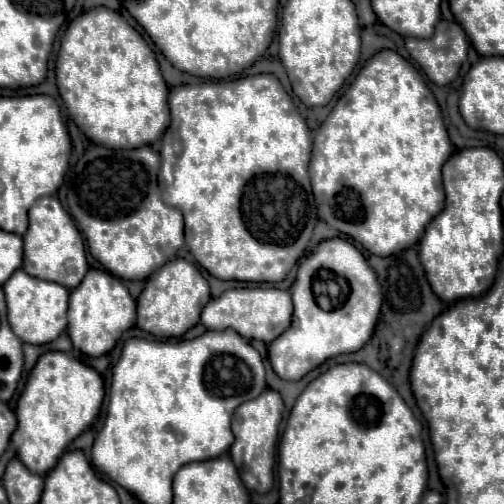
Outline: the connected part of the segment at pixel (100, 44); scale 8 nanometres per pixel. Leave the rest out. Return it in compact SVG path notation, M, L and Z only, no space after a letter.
M96 7L76 17L60 41L56 83L70 117L92 141L110 149L134 149L158 141L170 125L168 85L144 37L112 9Z

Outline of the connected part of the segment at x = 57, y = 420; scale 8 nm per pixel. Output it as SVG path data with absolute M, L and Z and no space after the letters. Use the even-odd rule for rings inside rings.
M62 351L44 353L34 365L16 405L18 429L14 431L12 441L18 449L18 459L38 475L48 473L66 445L94 423L102 399L104 383L96 369Z

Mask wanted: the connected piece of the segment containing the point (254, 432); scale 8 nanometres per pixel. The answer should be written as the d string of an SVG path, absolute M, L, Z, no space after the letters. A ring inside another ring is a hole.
M266 389L258 399L250 399L246 403L242 403L242 407L238 407L238 411L234 411L234 423L232 423L232 431L234 431L234 445L230 447L230 457L240 473L242 483L256 493L268 493L272 489L272 467L274 467L274 447L276 447L276 439L278 439L278 425L282 419L282 397L280 393Z

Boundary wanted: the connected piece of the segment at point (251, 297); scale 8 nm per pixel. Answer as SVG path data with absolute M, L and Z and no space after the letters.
M252 287L252 289L228 289L218 299L212 299L204 311L200 323L212 331L234 329L246 339L260 339L264 343L274 341L282 335L292 321L292 299L288 291L274 287Z

